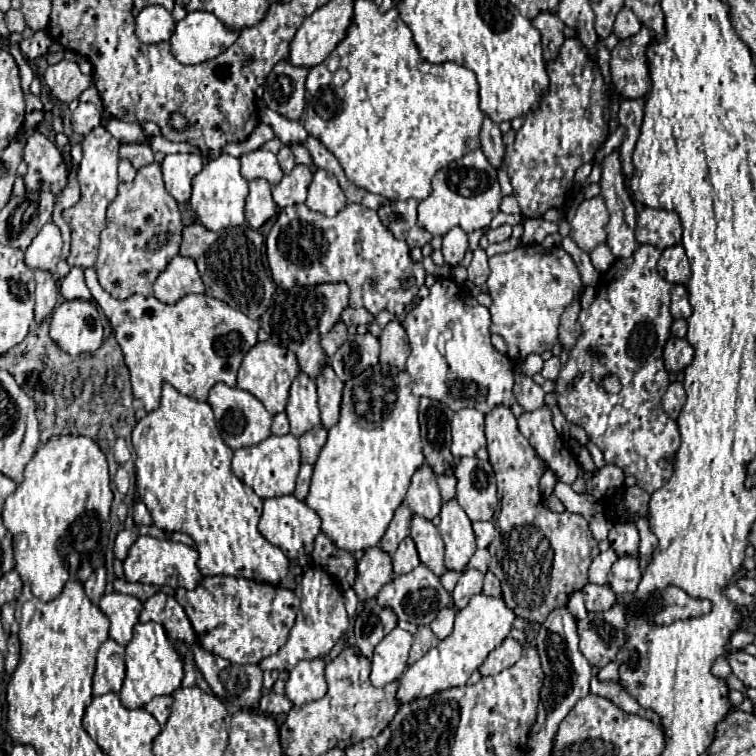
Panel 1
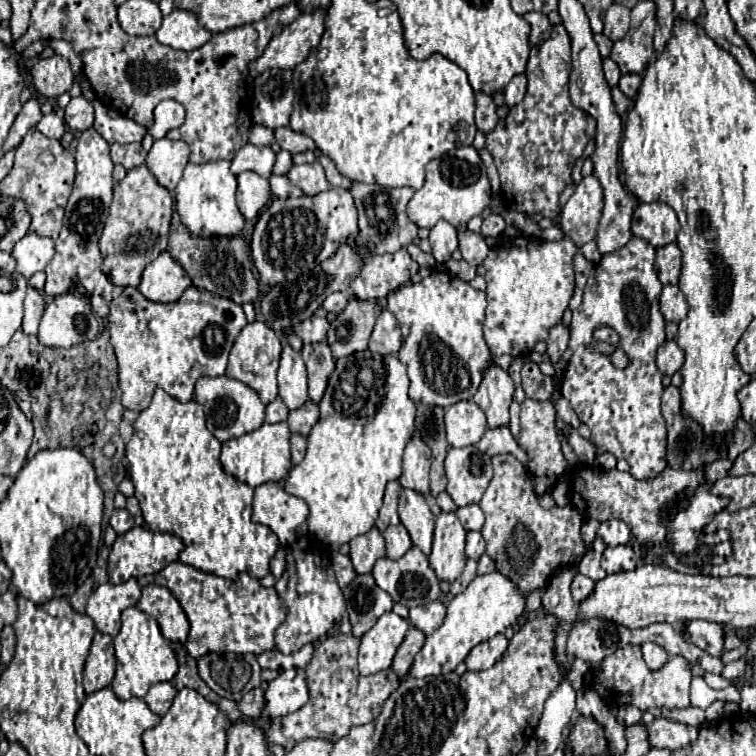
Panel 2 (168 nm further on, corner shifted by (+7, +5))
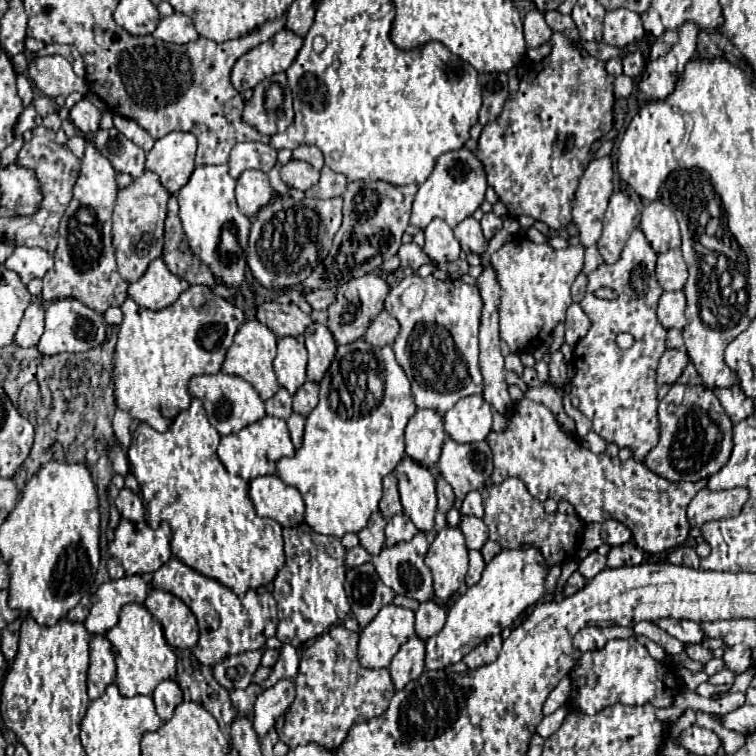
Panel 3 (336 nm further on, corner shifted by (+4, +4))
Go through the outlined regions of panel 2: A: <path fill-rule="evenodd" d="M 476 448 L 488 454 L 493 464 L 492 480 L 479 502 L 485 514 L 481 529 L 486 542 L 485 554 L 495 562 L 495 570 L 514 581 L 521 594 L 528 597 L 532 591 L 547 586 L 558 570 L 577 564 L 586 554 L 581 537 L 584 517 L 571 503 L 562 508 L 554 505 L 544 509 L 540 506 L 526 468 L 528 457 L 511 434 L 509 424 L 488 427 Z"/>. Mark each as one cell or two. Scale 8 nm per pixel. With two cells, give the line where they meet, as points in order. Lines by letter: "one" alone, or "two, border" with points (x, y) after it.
A: two, border (491, 457), (499, 453), (509, 452), (525, 467)

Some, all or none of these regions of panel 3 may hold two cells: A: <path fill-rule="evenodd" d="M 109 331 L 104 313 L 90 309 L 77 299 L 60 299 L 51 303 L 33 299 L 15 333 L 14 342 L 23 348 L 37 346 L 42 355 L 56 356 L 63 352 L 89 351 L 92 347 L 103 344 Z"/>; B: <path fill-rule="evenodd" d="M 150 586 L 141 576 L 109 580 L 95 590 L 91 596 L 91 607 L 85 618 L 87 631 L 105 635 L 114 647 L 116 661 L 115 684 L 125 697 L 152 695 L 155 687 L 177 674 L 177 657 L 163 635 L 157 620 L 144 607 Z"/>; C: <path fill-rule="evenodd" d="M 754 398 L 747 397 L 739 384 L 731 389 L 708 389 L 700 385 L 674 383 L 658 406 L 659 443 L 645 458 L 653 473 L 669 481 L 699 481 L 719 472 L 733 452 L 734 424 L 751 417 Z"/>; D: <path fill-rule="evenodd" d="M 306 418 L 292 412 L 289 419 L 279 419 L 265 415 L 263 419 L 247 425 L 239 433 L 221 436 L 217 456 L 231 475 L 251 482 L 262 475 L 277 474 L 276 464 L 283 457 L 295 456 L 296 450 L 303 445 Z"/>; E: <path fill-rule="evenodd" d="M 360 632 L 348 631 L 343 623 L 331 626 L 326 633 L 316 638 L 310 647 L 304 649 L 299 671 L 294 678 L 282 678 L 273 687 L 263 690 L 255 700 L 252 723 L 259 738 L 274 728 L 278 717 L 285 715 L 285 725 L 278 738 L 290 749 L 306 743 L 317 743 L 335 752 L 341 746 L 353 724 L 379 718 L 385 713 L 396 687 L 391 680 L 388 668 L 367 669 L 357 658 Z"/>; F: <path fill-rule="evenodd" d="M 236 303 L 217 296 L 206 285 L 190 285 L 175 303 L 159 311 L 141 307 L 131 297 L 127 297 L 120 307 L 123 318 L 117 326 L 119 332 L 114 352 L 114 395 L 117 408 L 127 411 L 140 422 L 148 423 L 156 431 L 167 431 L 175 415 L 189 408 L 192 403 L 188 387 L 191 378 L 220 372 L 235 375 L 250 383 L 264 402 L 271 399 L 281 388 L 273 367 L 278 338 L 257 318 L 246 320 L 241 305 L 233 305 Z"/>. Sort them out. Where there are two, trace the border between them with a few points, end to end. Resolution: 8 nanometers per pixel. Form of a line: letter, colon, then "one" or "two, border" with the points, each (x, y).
A: two, border (45, 303), (44, 327), (37, 345)
B: two, border (143, 604), (137, 602), (127, 603), (120, 610), (118, 621), (104, 634)
C: two, border (714, 389), (714, 395), (734, 423)
D: two, border (286, 420), (288, 433), (295, 450)
E: two, border (293, 678), (292, 680), (296, 687), (294, 701), (284, 714)
F: two, border (246, 320), (236, 331), (232, 343), (226, 350), (220, 368), (221, 371)

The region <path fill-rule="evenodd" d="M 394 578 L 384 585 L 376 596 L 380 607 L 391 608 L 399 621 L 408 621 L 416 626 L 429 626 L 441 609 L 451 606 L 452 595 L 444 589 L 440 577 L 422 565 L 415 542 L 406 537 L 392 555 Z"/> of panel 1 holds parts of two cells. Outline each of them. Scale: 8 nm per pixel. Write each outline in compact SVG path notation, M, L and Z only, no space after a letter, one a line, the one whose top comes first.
M406 537L392 555L394 576L406 575L421 564L415 542L411 537Z
M419 565L406 575L394 576L376 596L380 607L391 608L399 621L408 621L416 626L429 626L441 609L451 606L452 595L444 589L437 577L425 565Z

